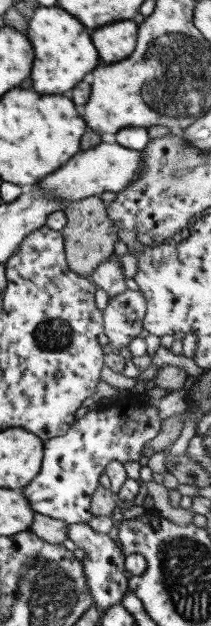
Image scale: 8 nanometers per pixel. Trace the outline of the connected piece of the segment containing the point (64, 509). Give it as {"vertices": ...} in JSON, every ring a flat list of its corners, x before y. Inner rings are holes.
{"vertices":[[128,396,116,399,105,408,87,411,74,419,65,434,43,441,41,468,21,490,35,514,69,524,87,523,92,518,90,499,100,486,99,476,104,473,105,466,111,460,122,465,139,460,143,446,155,438,161,428,161,417,155,403,143,404,143,398,139,403,139,410,135,410,135,404,128,402]]}

